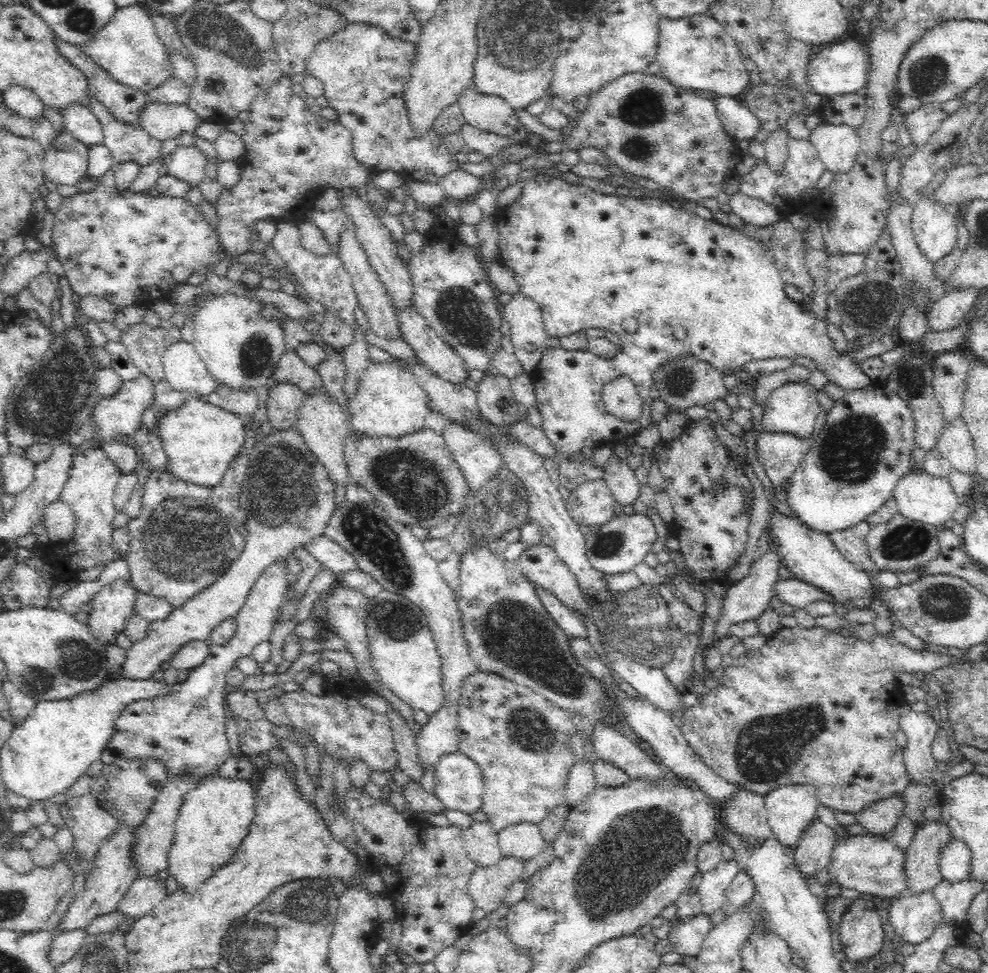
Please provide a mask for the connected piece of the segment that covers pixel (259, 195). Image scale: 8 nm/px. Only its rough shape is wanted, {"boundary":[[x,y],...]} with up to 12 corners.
{"boundary":[[282,75],[250,102],[236,184],[214,204],[232,256],[256,222],[308,222],[364,187],[353,135]]}

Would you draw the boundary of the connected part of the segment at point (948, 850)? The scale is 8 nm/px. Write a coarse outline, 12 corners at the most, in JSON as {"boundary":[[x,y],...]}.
{"boundary":[[952,840],[940,852],[942,878],[972,876],[972,851]]}

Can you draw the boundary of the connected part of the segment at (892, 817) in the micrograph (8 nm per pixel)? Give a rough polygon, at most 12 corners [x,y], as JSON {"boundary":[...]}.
{"boundary":[[904,796],[870,803],[856,814],[867,836],[888,837],[904,815]]}

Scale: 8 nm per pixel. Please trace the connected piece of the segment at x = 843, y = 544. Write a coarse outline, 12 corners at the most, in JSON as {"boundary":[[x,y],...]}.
{"boundary":[[862,521],[828,536],[843,557],[869,575],[883,570],[867,548],[870,523]]}

